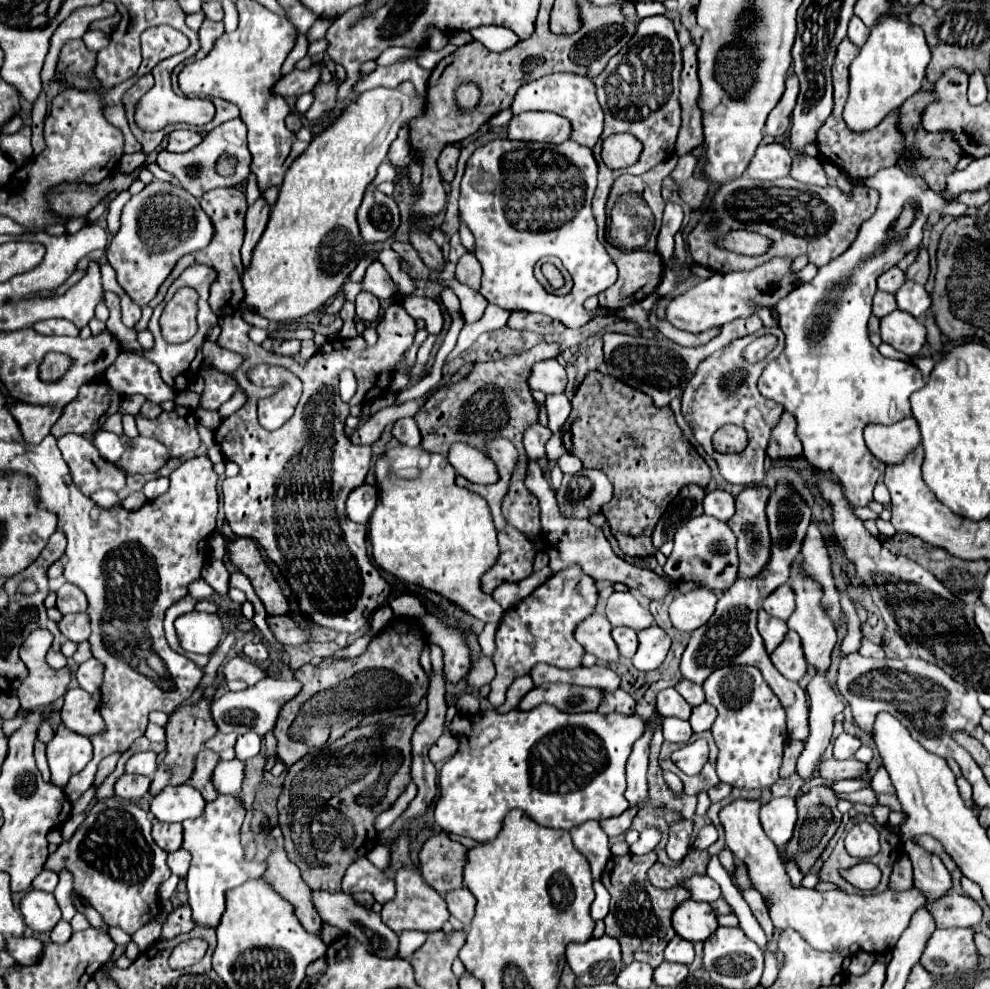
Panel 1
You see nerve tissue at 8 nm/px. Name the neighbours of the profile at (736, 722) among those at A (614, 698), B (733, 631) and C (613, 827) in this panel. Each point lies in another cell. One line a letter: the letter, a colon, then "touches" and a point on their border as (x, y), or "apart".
A: apart
B: touches (767, 684)
C: apart

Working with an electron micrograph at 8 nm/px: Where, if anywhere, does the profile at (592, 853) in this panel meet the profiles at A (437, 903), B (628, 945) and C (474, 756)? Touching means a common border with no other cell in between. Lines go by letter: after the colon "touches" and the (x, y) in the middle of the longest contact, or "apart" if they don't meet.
A: apart
B: touches (605, 867)
C: touches (583, 823)

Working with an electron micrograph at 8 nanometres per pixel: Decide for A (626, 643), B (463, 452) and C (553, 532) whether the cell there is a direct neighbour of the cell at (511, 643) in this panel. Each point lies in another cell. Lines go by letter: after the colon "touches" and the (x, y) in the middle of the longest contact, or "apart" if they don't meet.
A: apart
B: apart
C: touches (579, 566)

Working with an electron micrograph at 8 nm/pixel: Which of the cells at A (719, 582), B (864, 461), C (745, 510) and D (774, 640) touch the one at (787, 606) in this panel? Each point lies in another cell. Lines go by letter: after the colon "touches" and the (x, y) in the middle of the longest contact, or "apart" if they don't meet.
A: apart
B: apart
C: apart
D: touches (772, 616)

